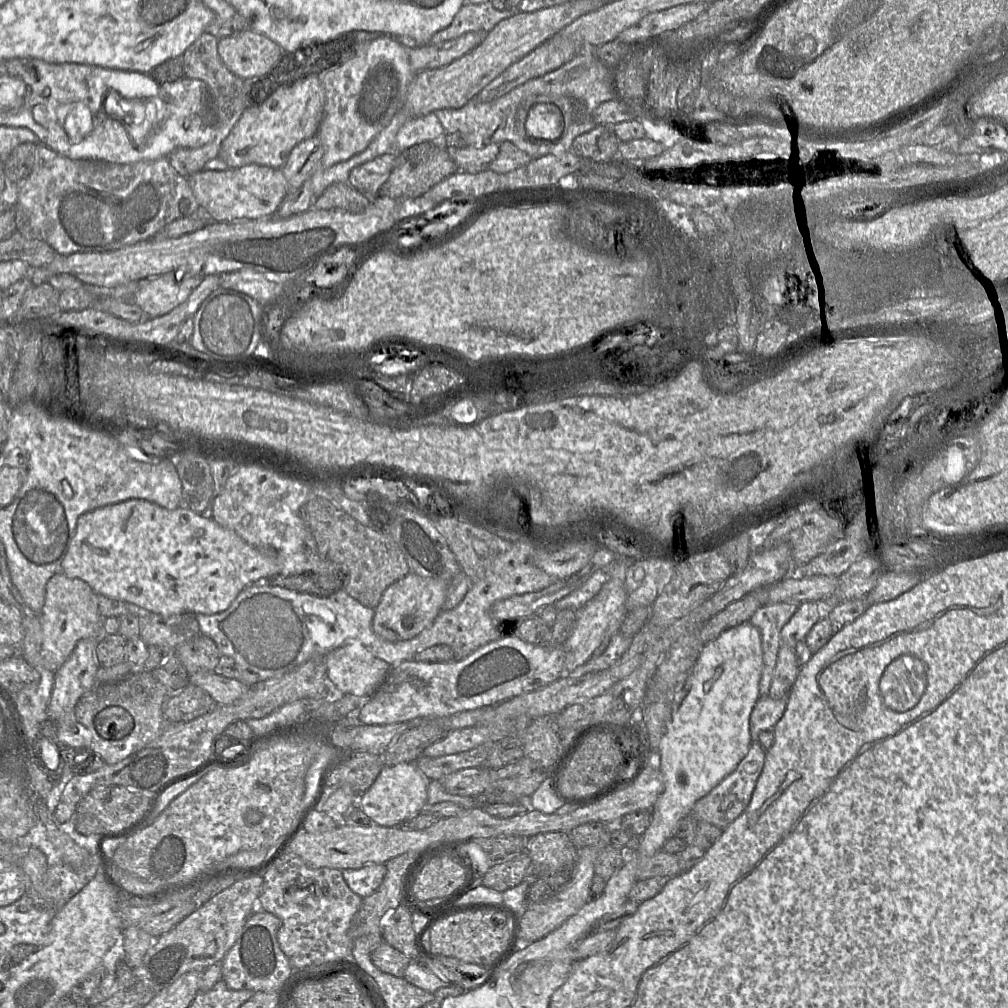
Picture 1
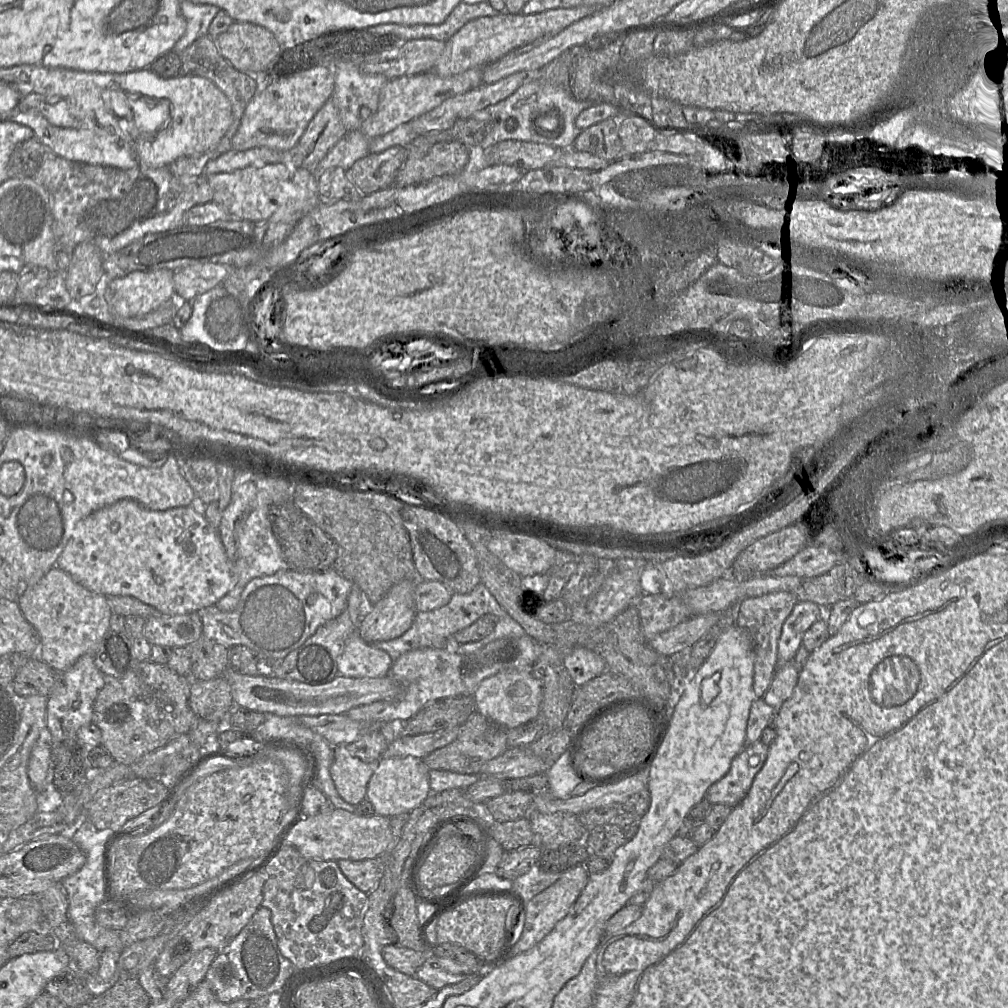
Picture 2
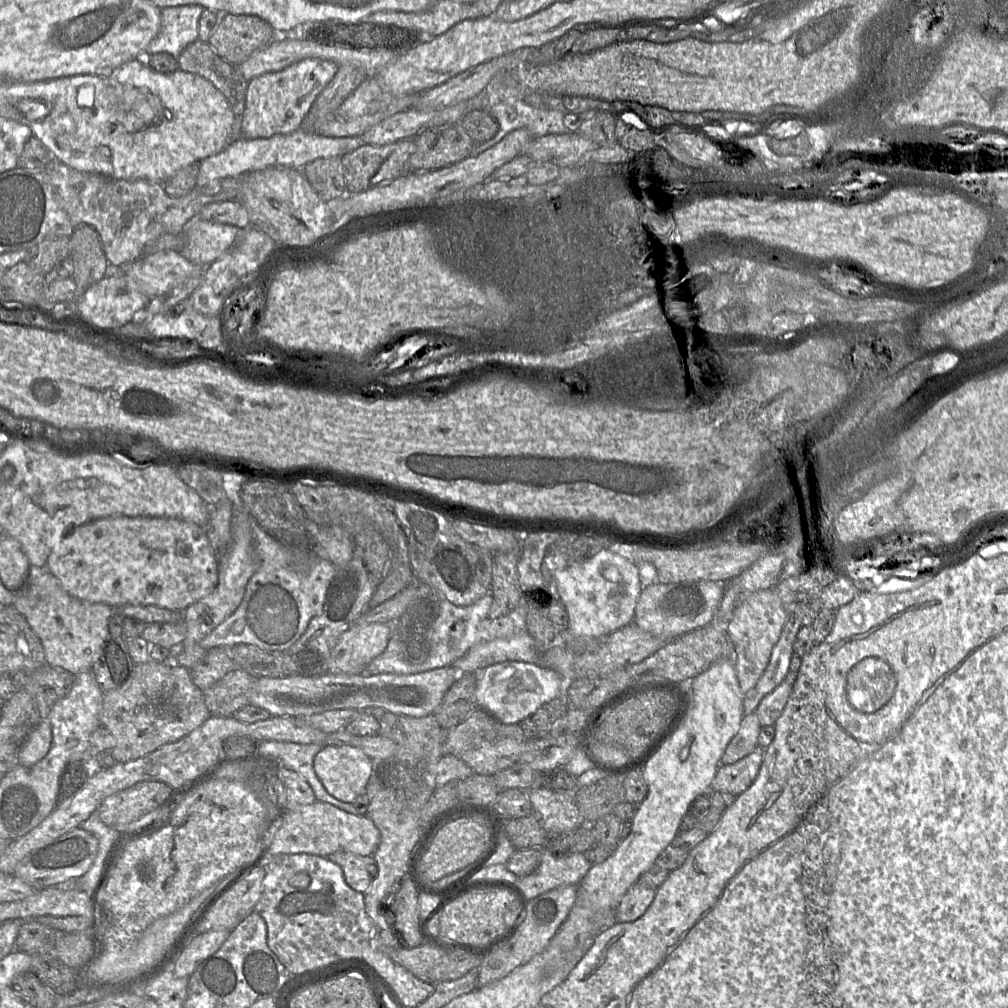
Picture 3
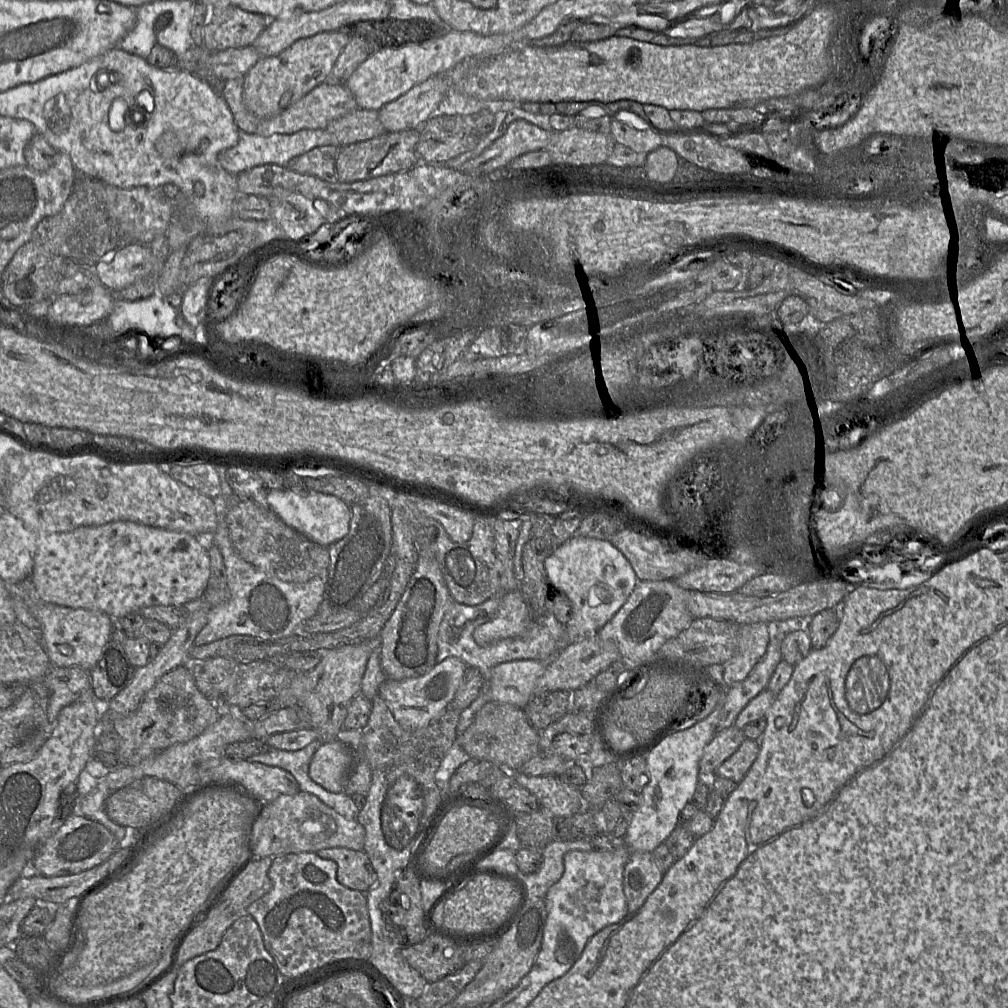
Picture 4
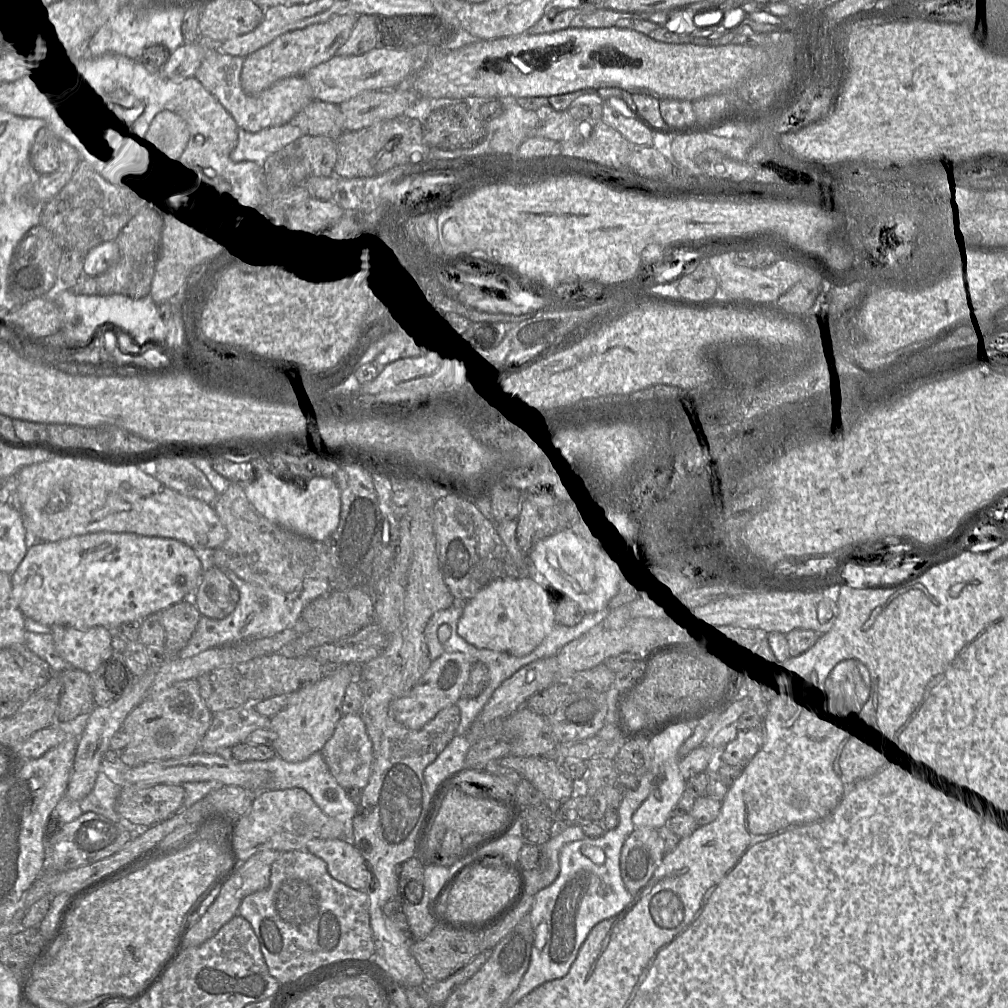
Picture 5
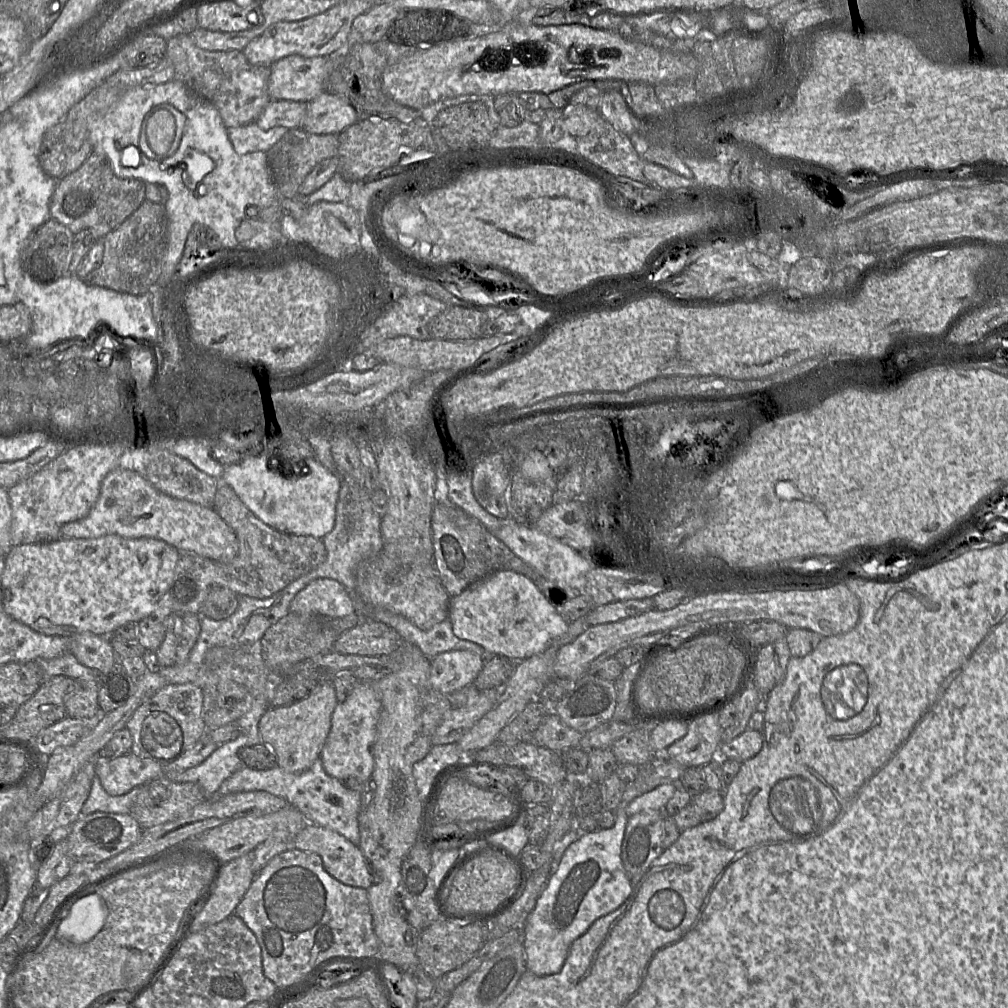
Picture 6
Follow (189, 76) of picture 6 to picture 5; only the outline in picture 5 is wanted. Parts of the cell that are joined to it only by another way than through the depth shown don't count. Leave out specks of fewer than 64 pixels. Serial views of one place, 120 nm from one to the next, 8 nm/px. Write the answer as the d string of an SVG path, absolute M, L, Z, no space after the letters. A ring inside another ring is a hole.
M208 48L207 55L194 77L208 90L235 120L237 126L256 133L268 127L288 124L313 98L313 91L303 76L281 79L257 95L247 94L241 85L244 58L225 54L216 48Z

